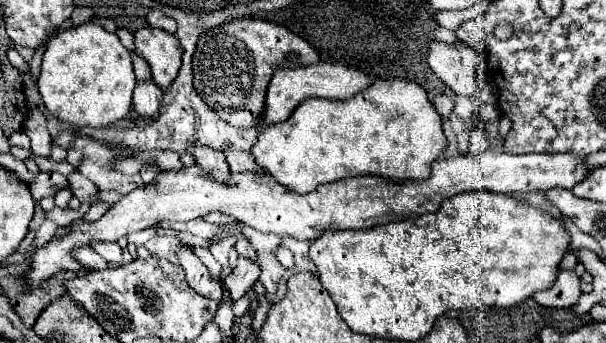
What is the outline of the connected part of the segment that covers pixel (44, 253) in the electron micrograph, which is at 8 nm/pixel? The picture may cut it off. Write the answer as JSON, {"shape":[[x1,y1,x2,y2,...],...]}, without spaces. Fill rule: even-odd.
{"shape":[[486,149,480,155,458,155,452,159,440,159,432,165,432,177,424,181,404,181,404,183,392,183,382,177,352,177,342,179,326,185,318,185,316,191,308,195,292,193,290,189,284,189,284,185,276,183,272,177,264,177,258,173,232,173,226,181,216,181,214,177,206,175,198,165,182,167,178,171,162,171,156,181,152,181,146,187,134,189,126,197,122,197,114,207,110,207,98,221,86,223,82,219,74,221,70,227,70,233,62,241,50,241,44,247,36,249,32,257,32,271,26,275,26,281,30,285,42,285,48,277,54,273,68,269,78,271,80,265,70,257,70,251,78,245,90,245,92,239,102,241,118,241,120,237,128,237,136,231,142,231,144,227,154,227,160,221,190,221,196,217,202,217,206,213,222,213,230,215,242,225,254,227,262,233,276,233,276,235,292,235,296,239,318,239,324,231,340,231,340,229,370,229,376,225,384,225,390,221,402,221,408,217,424,215,424,213,436,213,440,209,440,203,452,195,464,193,464,191,492,191,492,193,522,193,522,191,550,191,550,189,572,189,578,185,584,177,588,177,586,157,578,157,572,153,530,153,530,155,512,155,512,153,500,153,496,149]]}

